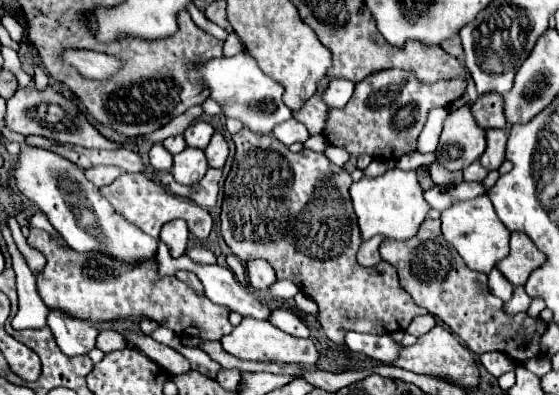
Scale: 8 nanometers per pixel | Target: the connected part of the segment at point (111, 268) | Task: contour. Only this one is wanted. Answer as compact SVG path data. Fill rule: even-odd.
M30 228L28 244L40 250L48 260L46 268L36 276L38 292L48 308L62 310L70 316L76 316L88 322L110 322L116 318L150 318L178 336L196 336L202 340L220 340L224 334L232 332L232 326L228 320L230 308L212 304L212 300L208 300L204 294L196 294L188 284L180 282L176 276L160 276L156 258L148 260L148 264L124 264L120 260L112 260L110 256L104 256L102 252L76 252L72 248L60 246L52 238L52 234L38 228Z

